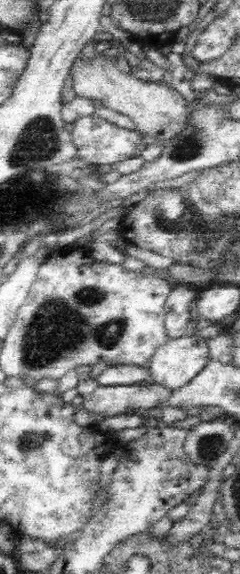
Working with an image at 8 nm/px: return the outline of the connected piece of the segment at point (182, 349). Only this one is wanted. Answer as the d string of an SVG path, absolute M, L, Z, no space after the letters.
M186 333L169 338L148 359L149 369L155 383L167 389L184 386L209 359L208 340Z

